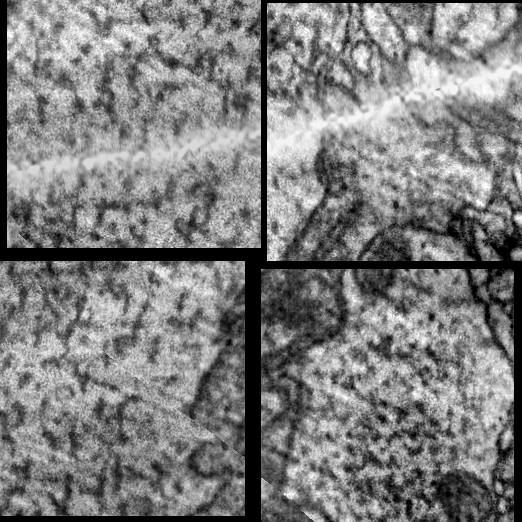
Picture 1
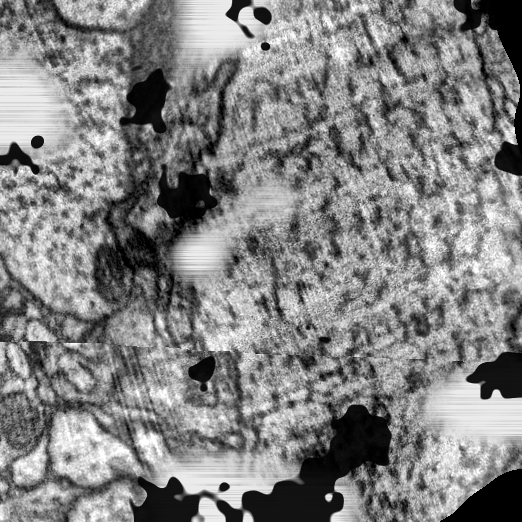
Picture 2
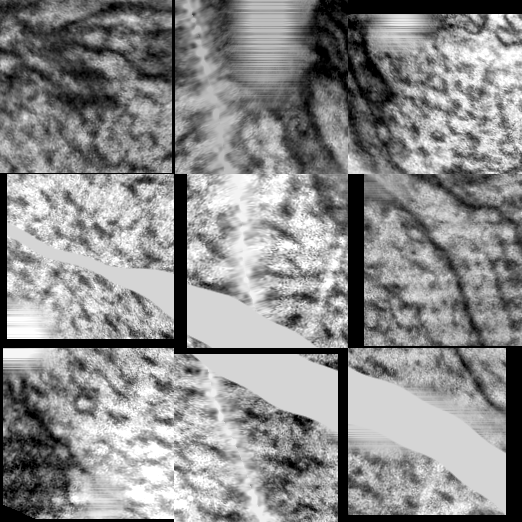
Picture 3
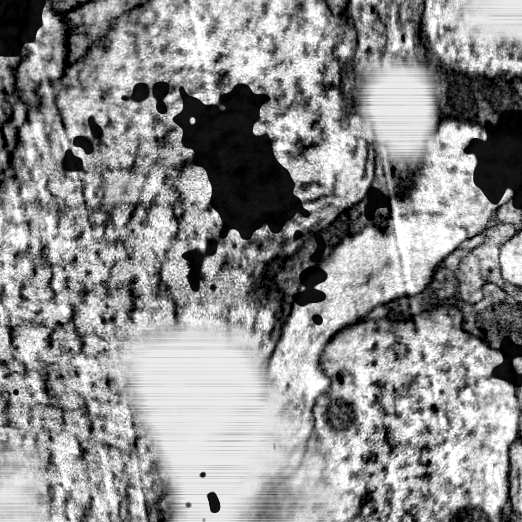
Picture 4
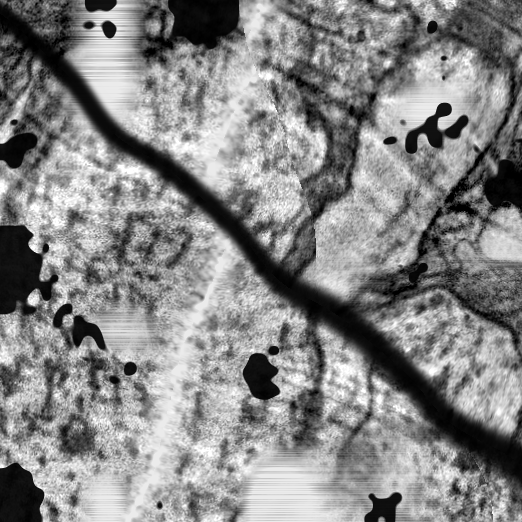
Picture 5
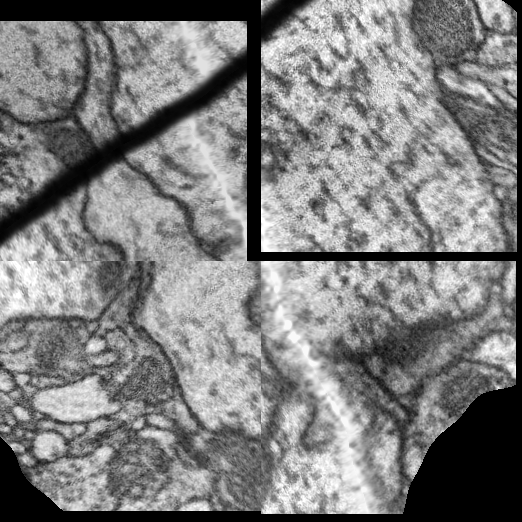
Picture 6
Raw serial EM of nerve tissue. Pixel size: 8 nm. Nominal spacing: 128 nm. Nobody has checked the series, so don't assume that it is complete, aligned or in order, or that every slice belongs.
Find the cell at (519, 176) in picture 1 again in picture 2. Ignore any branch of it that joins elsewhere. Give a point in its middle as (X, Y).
(29, 470)

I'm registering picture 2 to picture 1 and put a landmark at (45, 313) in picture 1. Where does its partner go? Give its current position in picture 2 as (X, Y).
(428, 140)

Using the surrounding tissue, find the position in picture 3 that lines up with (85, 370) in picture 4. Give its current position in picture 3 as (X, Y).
(316, 454)

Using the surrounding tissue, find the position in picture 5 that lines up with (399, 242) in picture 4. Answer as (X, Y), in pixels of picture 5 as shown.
(370, 224)

